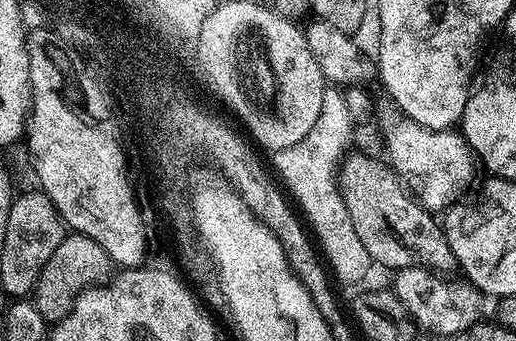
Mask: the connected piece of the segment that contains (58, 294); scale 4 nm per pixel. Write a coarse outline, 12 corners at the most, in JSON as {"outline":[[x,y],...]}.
{"outline":[[71,231],[32,293],[47,322],[69,314],[115,268],[104,246]]}

